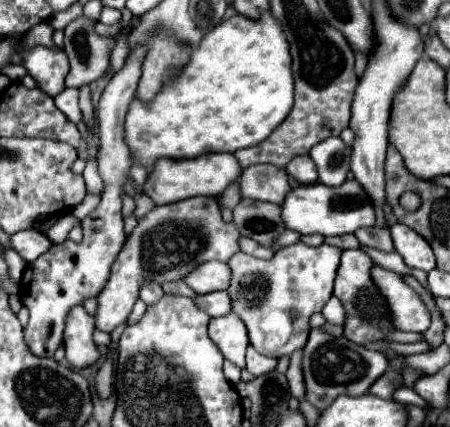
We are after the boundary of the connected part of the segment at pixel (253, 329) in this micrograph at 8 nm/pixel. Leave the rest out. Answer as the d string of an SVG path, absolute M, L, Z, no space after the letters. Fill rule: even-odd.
M298 241L278 249L268 261L242 251L228 261L232 269L232 281L228 287L232 311L244 321L250 345L258 353L280 359L284 355L290 357L294 351L306 345L312 313L322 311L332 295L340 255L342 249L334 245L322 243L320 247L310 247Z

